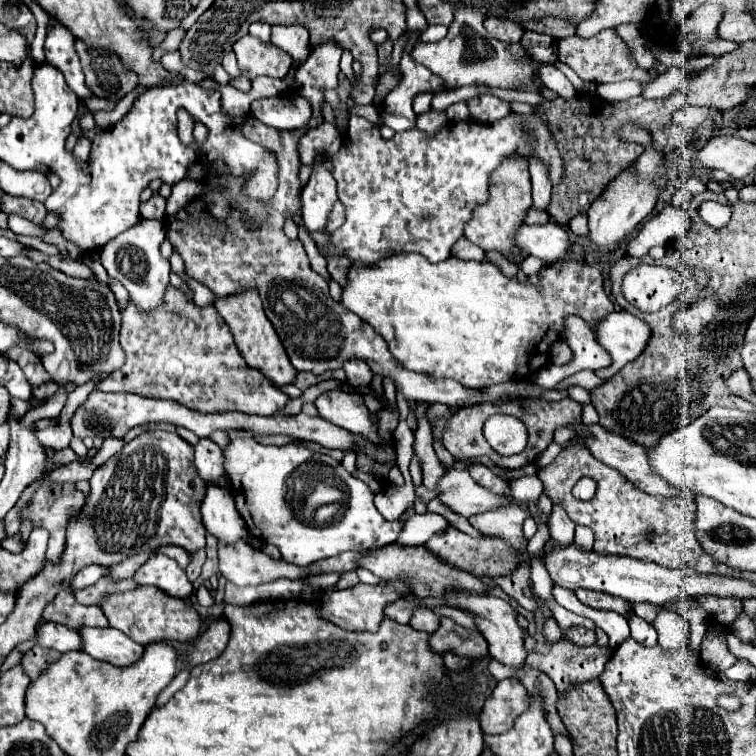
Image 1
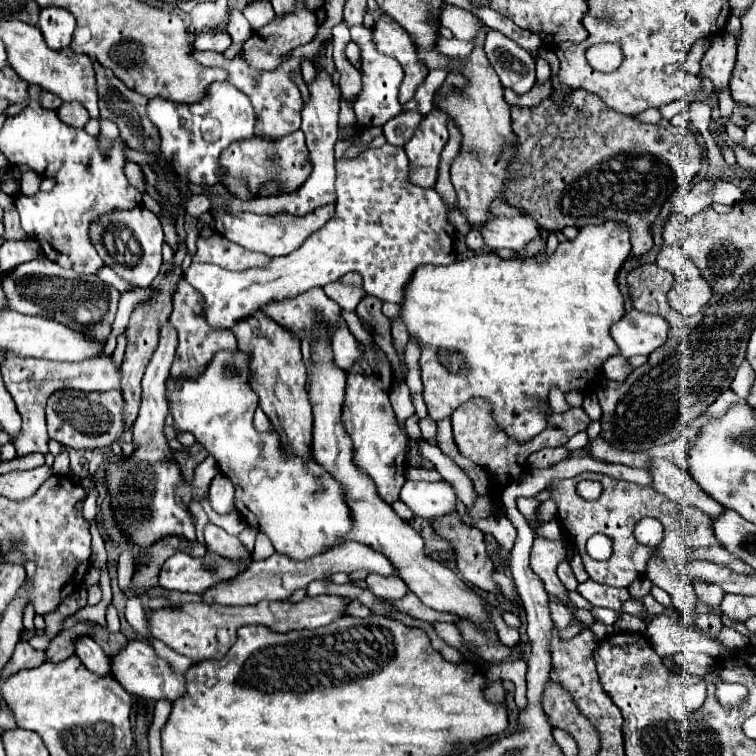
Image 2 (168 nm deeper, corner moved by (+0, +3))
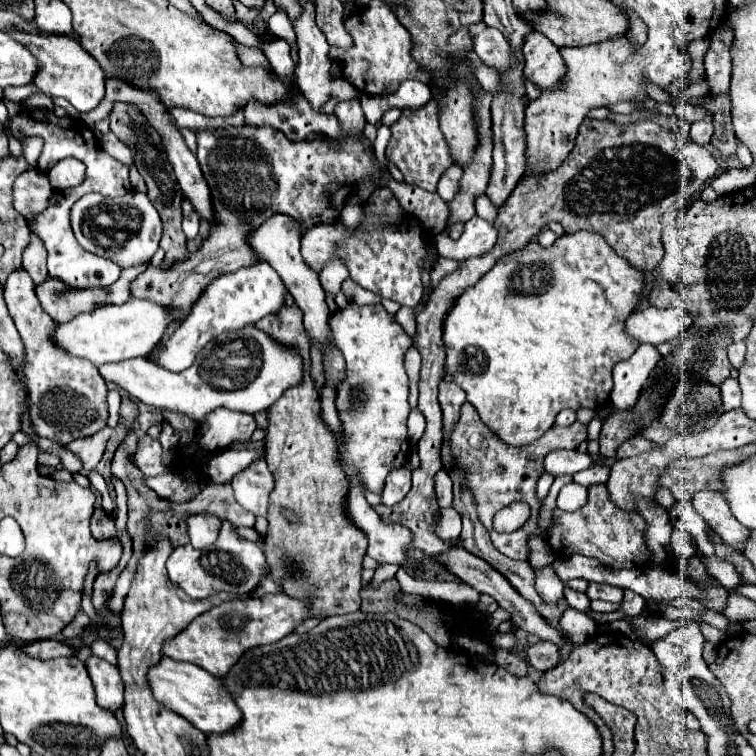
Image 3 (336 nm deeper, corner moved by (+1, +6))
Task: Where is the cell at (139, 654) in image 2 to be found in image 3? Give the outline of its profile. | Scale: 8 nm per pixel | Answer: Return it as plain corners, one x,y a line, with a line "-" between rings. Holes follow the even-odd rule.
163,657
155,667
149,669
149,683
151,683
151,691
153,691
155,699
159,699
159,703
163,703
165,707
183,715
185,719
189,719
205,735
211,735
211,733
221,735
225,731
237,729
241,723
241,711
237,709
225,683
219,677
213,677
211,673
207,673
205,669
201,669
197,665

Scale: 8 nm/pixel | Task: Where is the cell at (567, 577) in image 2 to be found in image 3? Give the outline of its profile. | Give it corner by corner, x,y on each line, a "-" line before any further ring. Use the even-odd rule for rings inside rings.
565,587
565,599
569,599
569,605
581,613
589,613
589,599
585,593
579,593
579,591
573,591
569,587

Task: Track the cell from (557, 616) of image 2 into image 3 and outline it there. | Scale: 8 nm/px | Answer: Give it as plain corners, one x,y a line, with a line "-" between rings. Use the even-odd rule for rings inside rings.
545,565
541,569
535,569
535,589
543,599
549,599
549,603
553,603
553,599
561,599
565,583
555,575
551,565

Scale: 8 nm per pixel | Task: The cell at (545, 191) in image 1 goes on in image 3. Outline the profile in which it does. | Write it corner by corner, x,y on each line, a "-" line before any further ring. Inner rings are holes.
481,21
469,25
469,37
473,41
475,53
485,65
493,65
501,71
501,67
509,67
509,63
513,63
513,59
509,59
509,43
505,43
501,31

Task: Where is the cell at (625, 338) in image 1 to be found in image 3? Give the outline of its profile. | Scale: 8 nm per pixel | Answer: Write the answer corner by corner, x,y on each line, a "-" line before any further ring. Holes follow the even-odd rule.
647,307
643,311
635,311
627,319
627,333
639,339
639,343
659,345
677,337
691,325
693,317
685,307

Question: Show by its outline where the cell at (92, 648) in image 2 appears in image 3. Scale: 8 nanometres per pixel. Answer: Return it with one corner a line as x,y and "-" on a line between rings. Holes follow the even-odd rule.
91,655
87,661
87,671
89,671
89,677
95,687
97,705
113,715
119,715
125,705
123,681
121,681
119,669
109,665
107,661

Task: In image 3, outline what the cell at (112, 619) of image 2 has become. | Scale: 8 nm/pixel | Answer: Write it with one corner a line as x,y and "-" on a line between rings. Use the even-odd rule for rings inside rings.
97,639
91,645
92,653
117,667
118,661
116,650
108,643
107,639

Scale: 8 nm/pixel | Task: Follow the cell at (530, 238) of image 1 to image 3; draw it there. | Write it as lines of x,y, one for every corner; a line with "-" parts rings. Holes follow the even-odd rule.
481,217
469,219
463,227
461,237
455,243
449,239
449,235
443,235
443,233
437,235
439,255
457,259
457,261
481,255
481,253
489,251
489,247
493,247
493,243
497,243
497,231
495,231
493,223
489,223

